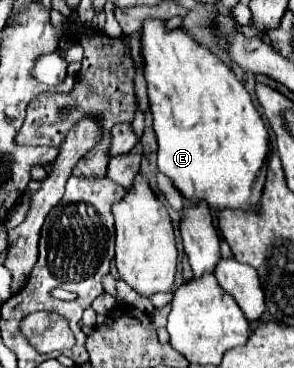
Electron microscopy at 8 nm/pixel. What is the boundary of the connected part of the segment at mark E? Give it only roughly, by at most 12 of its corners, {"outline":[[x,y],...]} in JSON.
{"outline":[[165,19],[141,29],[157,167],[195,277],[211,209],[249,209],[269,133],[235,73]]}

